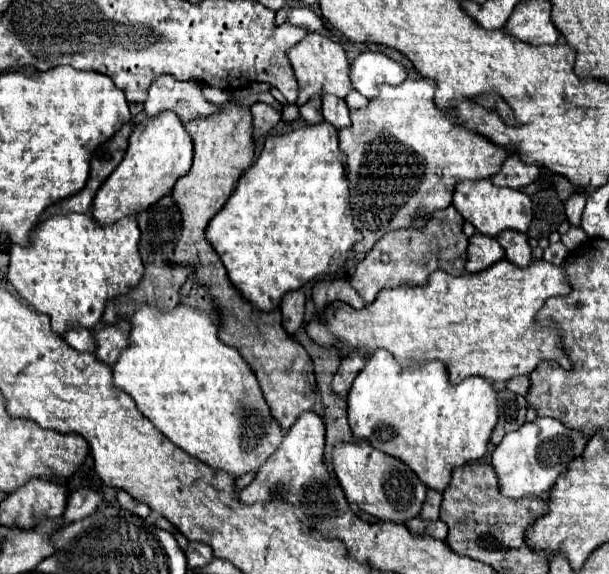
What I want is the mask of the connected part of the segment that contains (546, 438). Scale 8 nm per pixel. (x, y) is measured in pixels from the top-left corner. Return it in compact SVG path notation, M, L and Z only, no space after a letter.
M536 418L534 422L526 422L522 428L506 434L492 452L492 466L496 468L502 494L506 498L524 498L550 492L560 472L584 452L586 442L586 436L566 428L554 418Z

